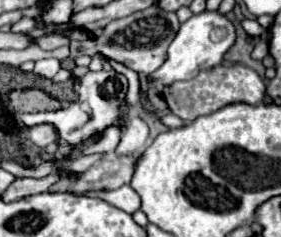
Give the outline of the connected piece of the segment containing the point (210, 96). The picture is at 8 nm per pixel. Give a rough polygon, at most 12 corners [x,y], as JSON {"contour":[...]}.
{"contour":[[219,65],[163,89],[185,123],[231,103],[259,105],[263,79]]}

